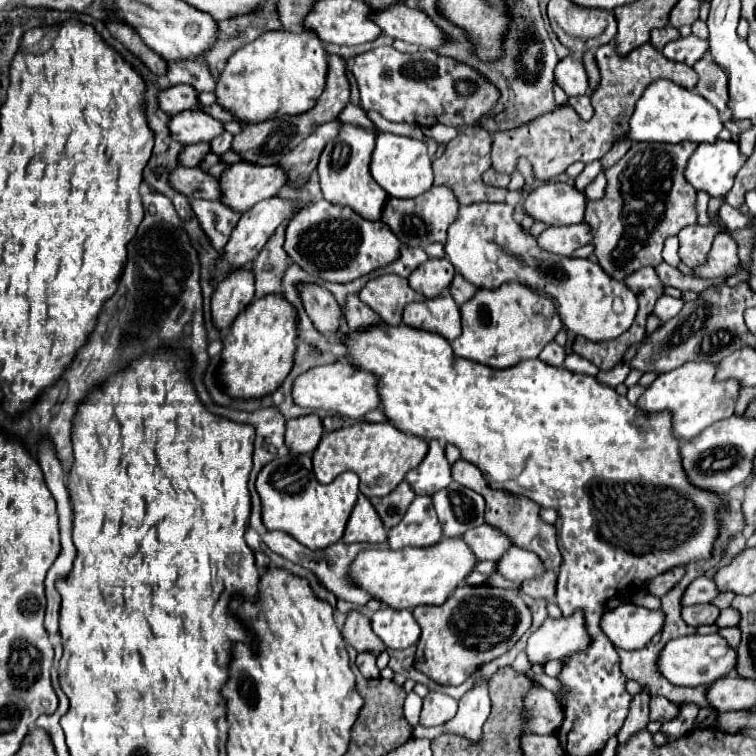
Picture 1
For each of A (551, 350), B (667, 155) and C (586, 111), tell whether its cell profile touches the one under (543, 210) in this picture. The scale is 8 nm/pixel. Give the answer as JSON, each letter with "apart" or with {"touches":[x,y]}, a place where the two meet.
{"A":"apart","B":{"touches":[585,211]},"C":"apart"}

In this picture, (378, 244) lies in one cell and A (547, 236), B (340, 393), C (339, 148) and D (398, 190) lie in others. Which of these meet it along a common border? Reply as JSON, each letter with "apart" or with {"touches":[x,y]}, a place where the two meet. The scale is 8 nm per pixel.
{"A":"apart","B":"apart","C":{"touches":[351,210]},"D":"apart"}

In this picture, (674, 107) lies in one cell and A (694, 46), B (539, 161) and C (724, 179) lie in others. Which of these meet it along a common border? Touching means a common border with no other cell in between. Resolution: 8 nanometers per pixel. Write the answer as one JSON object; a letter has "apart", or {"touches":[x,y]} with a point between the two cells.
{"A":"apart","B":{"touches":[646,88]},"C":{"touches":[709,142]}}

